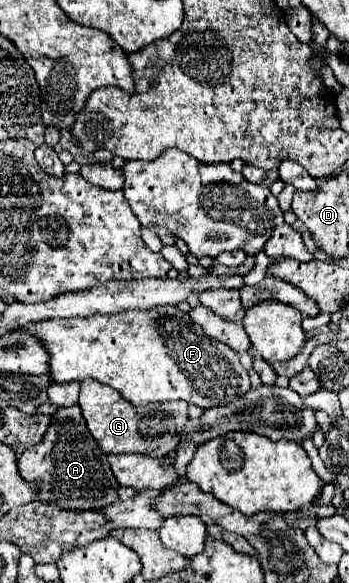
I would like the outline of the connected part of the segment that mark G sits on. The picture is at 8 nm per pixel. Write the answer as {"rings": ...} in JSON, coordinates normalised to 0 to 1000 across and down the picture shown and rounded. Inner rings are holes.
{"rings":[[[244,648],[232,655],[232,676],[226,676],[226,696],[238,703],[238,717],[249,724],[249,734],[261,748],[278,755],[289,772],[301,779],[375,779],[375,775],[410,775],[427,782],[467,782],[501,772],[501,765],[519,755],[519,734],[530,731],[530,720],[542,720],[536,710],[536,690],[507,693],[456,693],[456,700],[427,703],[427,710],[393,710],[393,700],[381,693],[358,690],[335,669],[266,652]]]}

